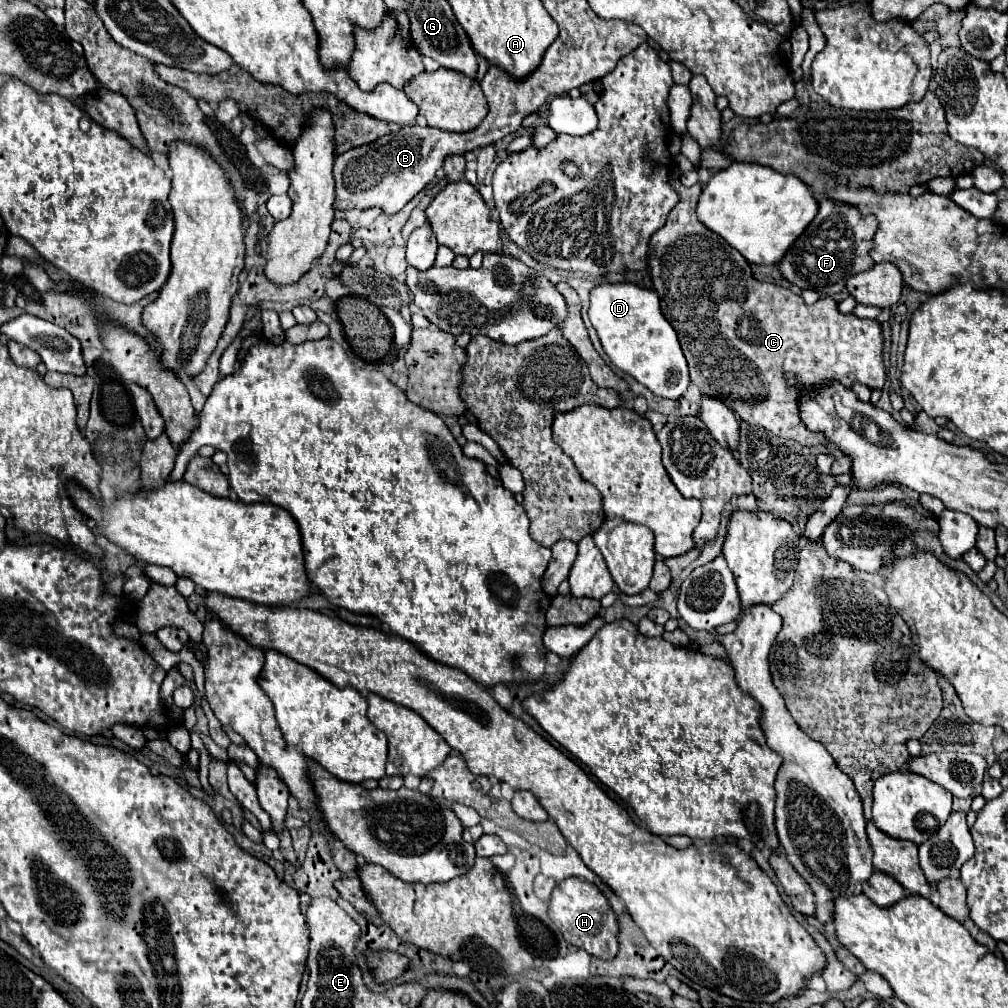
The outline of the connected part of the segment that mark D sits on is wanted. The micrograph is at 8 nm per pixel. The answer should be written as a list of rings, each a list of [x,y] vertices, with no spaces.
[[[602,283],[590,291],[590,323],[612,361],[622,373],[634,377],[654,395],[680,399],[690,385],[686,357],[676,331],[660,311],[660,297],[654,289],[634,283]]]

